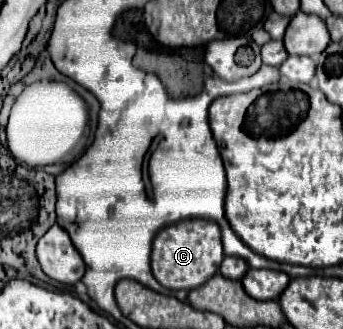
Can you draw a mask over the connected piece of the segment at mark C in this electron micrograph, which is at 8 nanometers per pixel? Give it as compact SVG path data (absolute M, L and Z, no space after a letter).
M188 219L158 231L152 243L152 273L168 289L196 289L214 277L224 259L222 233L218 223Z

